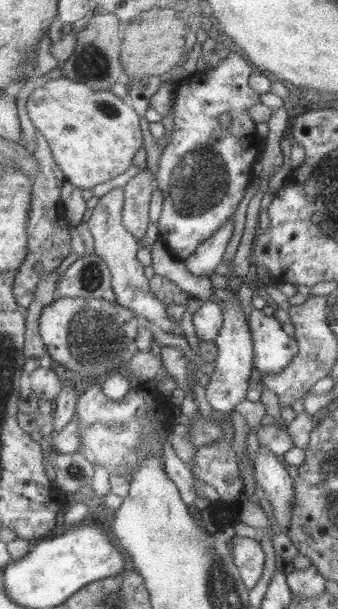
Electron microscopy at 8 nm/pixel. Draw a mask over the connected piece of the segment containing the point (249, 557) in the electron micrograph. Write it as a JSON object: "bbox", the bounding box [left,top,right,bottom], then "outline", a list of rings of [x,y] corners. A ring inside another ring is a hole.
{"bbox":[232,534,264,590],"outline":[[[234,534],[232,537],[233,560],[237,565],[240,577],[244,585],[251,590],[256,587],[258,579],[264,571],[264,551],[260,541],[239,537]]]}

